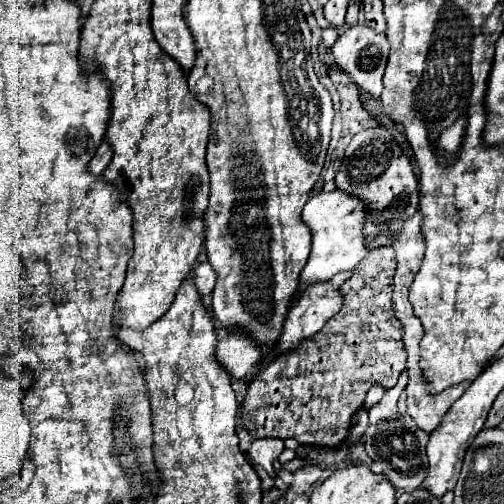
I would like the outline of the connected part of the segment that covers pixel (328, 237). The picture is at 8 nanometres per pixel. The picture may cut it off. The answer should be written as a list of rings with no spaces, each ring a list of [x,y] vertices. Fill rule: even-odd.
[[[333,190],[329,194],[319,192],[311,196],[309,202],[305,204],[303,222],[311,230],[313,250],[299,278],[299,286],[297,286],[299,294],[313,284],[331,280],[337,272],[353,270],[367,254],[367,240],[361,232],[365,222],[365,204],[357,202],[357,198],[349,194],[341,194],[341,190]]]

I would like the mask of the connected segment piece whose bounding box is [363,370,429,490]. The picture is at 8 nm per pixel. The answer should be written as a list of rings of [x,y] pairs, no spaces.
[[[406,370],[400,374],[399,379],[402,380],[398,380],[397,386],[385,390],[383,398],[371,406],[371,410],[369,410],[371,426],[363,438],[365,438],[367,454],[373,458],[373,462],[377,462],[377,466],[383,468],[383,474],[393,482],[393,486],[399,490],[413,490],[413,488],[421,486],[421,482],[425,480],[427,470],[429,470],[429,464],[425,458],[425,446],[429,442],[429,434],[419,430],[409,416],[399,414],[397,396],[405,389],[403,379],[408,379]]]

